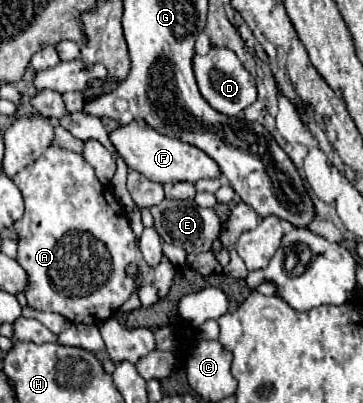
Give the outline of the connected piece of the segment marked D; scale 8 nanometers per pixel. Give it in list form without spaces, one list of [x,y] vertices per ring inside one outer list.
[[[210,46],[208,54],[204,54],[204,56],[194,54],[192,64],[194,64],[194,76],[198,80],[198,88],[200,88],[202,96],[204,96],[204,100],[214,110],[218,110],[218,112],[222,112],[226,116],[236,116],[256,100],[254,78],[242,66],[242,62],[238,60],[238,56],[232,50]]]

